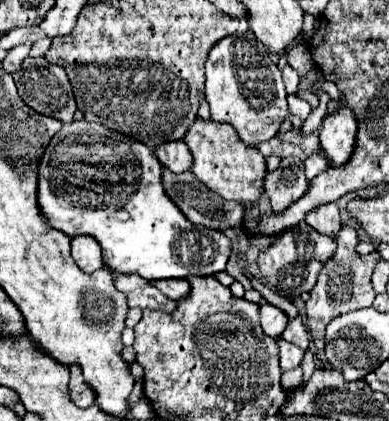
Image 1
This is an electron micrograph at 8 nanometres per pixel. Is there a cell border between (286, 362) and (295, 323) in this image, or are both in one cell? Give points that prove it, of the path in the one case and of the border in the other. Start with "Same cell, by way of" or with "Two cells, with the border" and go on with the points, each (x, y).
Two cells, with the border (281, 337), (284, 340), (287, 340), (288, 342), (297, 344), (300, 348), (303, 348), (305, 351)

